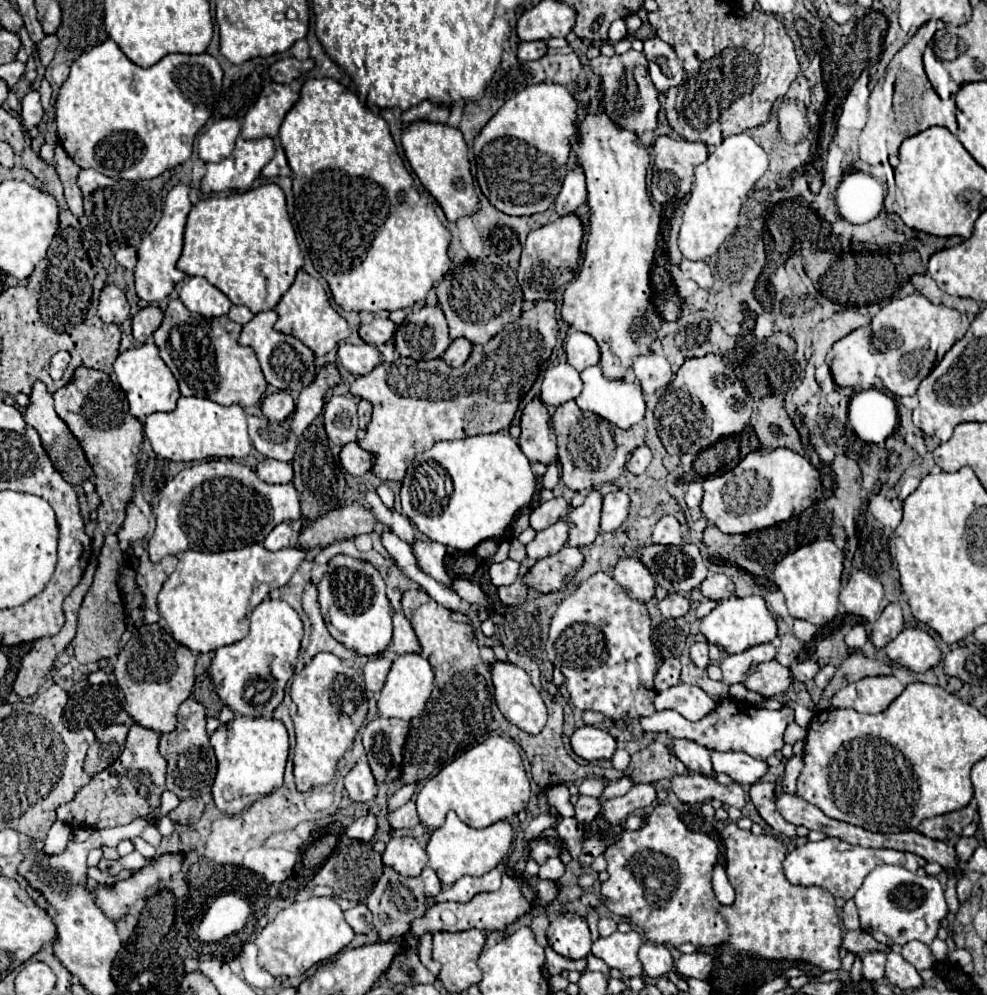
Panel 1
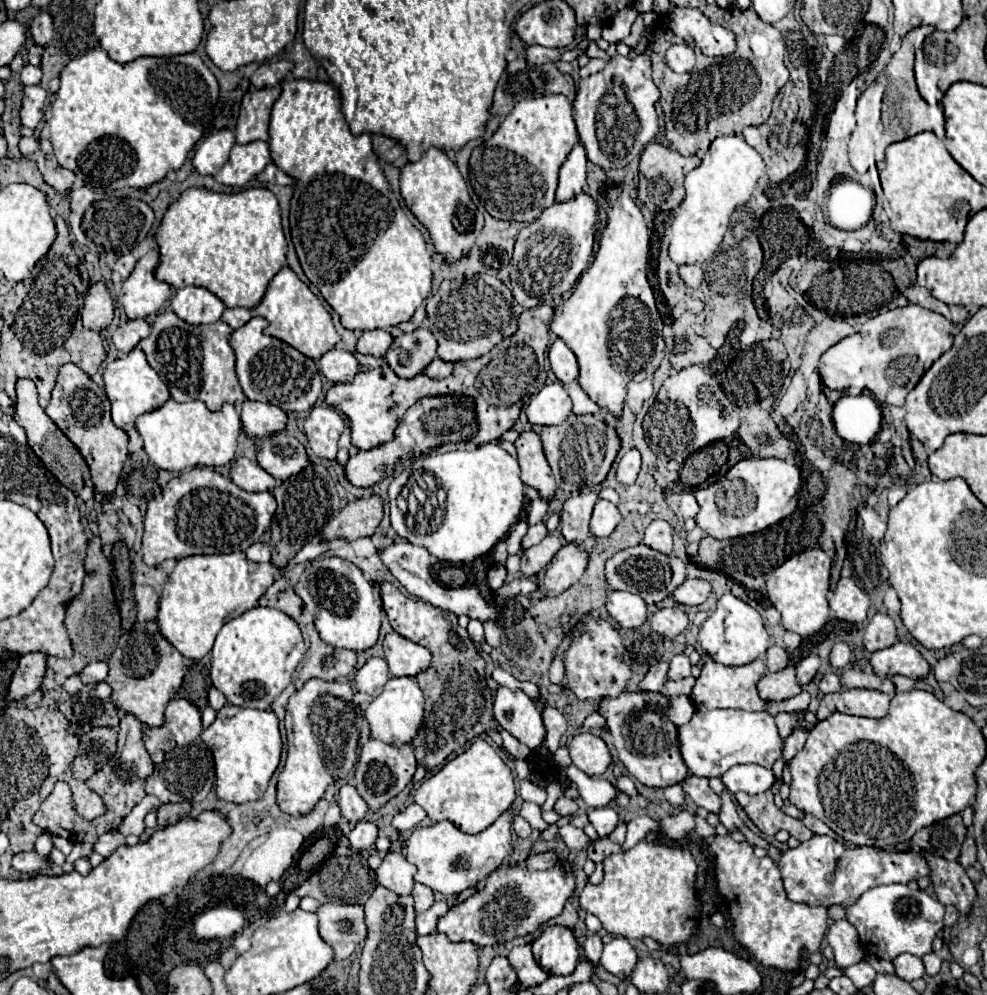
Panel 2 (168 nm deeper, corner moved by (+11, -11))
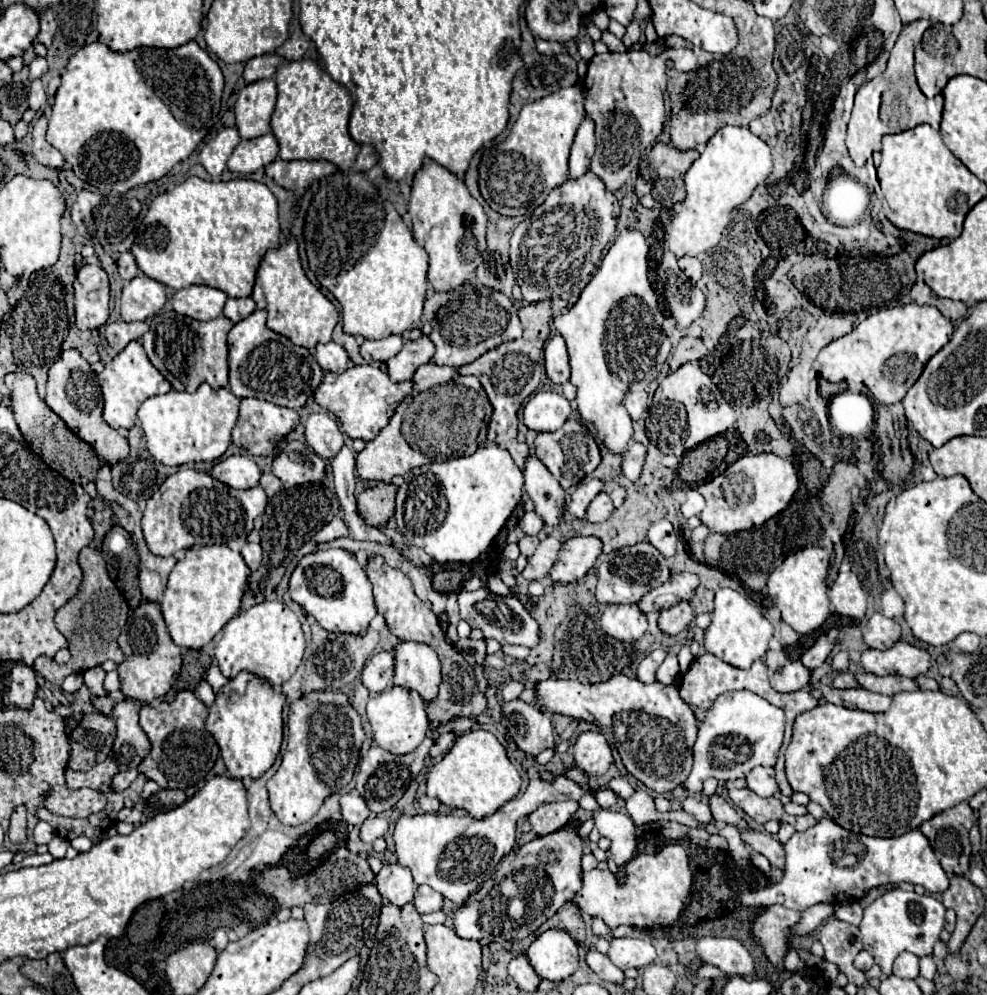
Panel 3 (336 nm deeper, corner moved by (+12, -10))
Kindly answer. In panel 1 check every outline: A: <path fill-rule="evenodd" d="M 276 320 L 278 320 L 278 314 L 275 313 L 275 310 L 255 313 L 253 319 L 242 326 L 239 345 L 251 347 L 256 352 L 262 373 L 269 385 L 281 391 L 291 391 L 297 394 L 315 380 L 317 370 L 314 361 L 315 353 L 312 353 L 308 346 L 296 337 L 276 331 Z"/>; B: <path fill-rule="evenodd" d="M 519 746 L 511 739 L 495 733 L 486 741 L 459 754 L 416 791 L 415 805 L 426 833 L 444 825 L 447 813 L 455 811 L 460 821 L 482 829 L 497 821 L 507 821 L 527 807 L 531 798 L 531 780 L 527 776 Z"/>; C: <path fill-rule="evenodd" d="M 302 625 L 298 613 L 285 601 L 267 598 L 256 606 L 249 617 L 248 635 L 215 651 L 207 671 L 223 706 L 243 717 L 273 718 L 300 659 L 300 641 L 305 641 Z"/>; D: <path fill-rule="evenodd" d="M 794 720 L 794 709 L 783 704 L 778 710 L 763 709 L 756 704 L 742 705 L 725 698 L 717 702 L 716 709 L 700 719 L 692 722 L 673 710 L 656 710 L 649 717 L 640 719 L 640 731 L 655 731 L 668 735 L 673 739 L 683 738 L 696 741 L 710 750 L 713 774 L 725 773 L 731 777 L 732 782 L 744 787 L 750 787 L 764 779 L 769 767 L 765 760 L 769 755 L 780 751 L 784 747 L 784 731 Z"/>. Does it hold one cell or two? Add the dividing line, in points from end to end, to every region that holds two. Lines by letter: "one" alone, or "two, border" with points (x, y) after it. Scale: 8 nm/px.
A: one
B: one
C: one
D: two, border (710, 750), (712, 748), (720, 751), (743, 750), (754, 758), (764, 760)

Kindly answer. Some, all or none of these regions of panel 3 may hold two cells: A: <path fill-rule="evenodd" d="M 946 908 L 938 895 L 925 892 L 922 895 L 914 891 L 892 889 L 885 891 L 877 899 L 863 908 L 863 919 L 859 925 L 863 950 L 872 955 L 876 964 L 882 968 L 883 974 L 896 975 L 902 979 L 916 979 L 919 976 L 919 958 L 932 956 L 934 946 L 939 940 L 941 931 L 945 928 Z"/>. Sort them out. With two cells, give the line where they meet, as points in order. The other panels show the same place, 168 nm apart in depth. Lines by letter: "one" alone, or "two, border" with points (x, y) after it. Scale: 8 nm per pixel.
A: two, border (918, 958), (911, 952), (903, 951), (892, 963), (893, 973)

